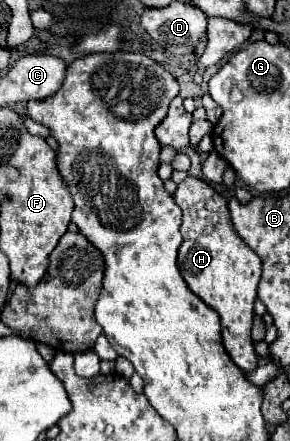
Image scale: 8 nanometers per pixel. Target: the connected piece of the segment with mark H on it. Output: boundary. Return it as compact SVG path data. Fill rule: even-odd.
M186 177L176 187L174 201L184 213L184 221L180 227L184 243L178 251L180 273L198 297L218 311L222 325L222 343L230 359L242 371L254 371L258 359L254 351L254 341L250 337L250 329L254 317L256 289L262 271L260 257L240 239L240 235L232 227L226 199L218 195L206 181Z

